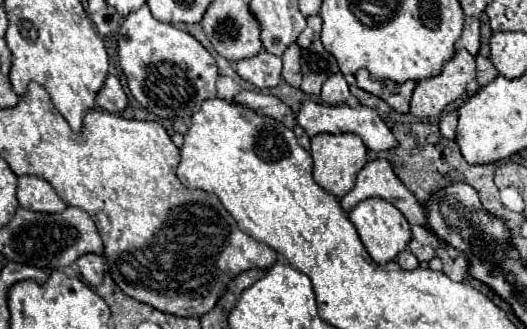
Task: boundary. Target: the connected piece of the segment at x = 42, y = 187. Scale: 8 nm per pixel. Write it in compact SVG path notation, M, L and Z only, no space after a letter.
M20 176L18 178L18 202L22 208L30 208L34 212L58 214L66 210L66 204L54 192L54 188L38 176Z

